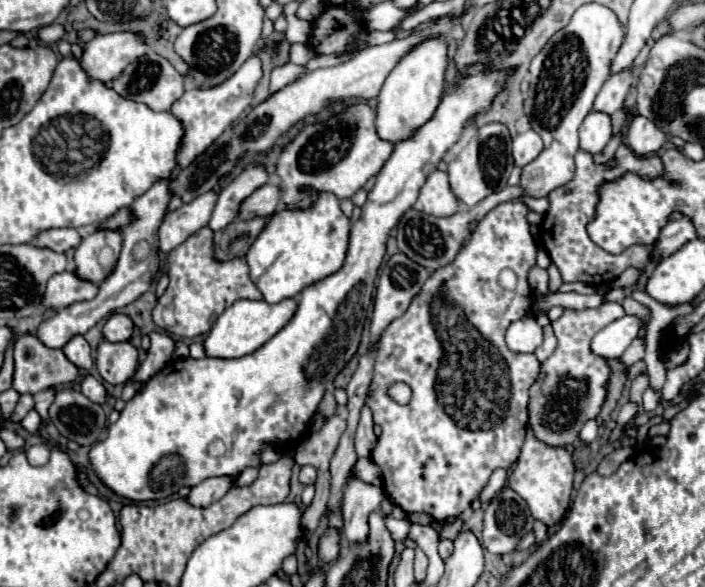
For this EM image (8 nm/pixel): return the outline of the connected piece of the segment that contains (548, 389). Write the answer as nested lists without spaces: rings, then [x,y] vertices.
[[[604,302],[598,308],[564,310],[562,318],[552,322],[554,332],[558,334],[558,348],[540,364],[538,380],[534,380],[530,386],[526,418],[526,428],[530,428],[534,436],[546,446],[554,448],[572,444],[578,438],[584,422],[596,420],[600,414],[608,396],[606,384],[610,380],[610,364],[606,358],[592,354],[590,342],[598,330],[618,318],[618,310],[622,310],[620,304]]]

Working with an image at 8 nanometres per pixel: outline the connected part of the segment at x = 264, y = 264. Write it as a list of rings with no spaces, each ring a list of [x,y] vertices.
[[[320,192],[312,200],[312,206],[304,210],[290,210],[284,206],[268,218],[264,230],[246,252],[250,280],[270,304],[294,298],[302,288],[340,270],[348,250],[348,234],[350,220],[340,210],[338,198],[330,192]]]

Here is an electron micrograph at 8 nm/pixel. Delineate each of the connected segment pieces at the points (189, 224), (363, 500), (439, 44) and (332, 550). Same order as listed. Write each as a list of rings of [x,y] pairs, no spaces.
[[[210,190],[194,198],[192,202],[182,204],[178,210],[168,212],[160,226],[160,250],[168,254],[176,246],[180,246],[190,234],[204,228],[208,224],[216,200],[218,192]]]
[[[356,478],[348,480],[344,490],[344,540],[348,544],[364,544],[368,540],[368,514],[378,510],[384,500],[384,490],[374,484],[364,484]]]
[[[444,36],[426,38],[400,58],[378,94],[376,130],[380,138],[396,144],[400,142],[400,138],[408,138],[408,134],[412,134],[416,126],[422,126],[428,118],[432,118],[432,110],[436,110],[436,102],[440,102],[440,90],[444,88],[446,68],[448,42]]]
[[[328,528],[320,540],[320,562],[324,566],[328,566],[330,562],[334,562],[340,554],[340,540],[342,534],[338,534],[334,528]]]

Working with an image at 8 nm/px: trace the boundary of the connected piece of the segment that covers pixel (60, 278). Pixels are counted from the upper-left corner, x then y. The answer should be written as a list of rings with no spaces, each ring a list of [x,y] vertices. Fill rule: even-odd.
[[[60,272],[48,280],[44,304],[48,308],[66,308],[70,304],[96,296],[98,286],[90,280],[82,280],[76,272]]]

